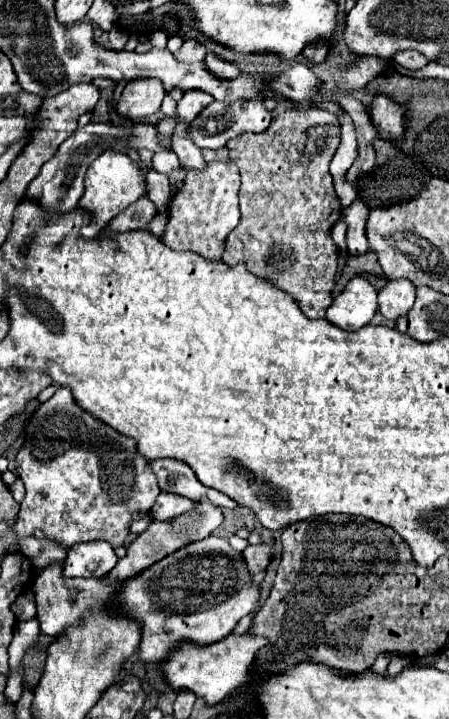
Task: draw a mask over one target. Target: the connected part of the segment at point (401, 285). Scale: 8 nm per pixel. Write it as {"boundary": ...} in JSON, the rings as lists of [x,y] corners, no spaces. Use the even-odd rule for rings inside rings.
{"boundary":[[[393,280],[379,292],[379,310],[385,318],[397,320],[403,316],[415,302],[415,286],[411,280]]]}

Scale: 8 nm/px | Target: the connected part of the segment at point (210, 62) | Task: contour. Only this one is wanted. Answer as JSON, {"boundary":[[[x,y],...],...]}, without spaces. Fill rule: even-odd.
{"boundary":[[[209,52],[205,56],[205,66],[207,66],[209,72],[213,72],[219,78],[235,78],[239,74],[239,64],[229,62],[229,60],[223,60],[223,58],[219,58],[213,52]]]}

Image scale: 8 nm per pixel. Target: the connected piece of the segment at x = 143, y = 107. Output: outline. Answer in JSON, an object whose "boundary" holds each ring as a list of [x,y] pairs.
{"boundary":[[[133,80],[127,82],[117,102],[117,112],[123,118],[139,120],[159,110],[165,90],[161,80]]]}

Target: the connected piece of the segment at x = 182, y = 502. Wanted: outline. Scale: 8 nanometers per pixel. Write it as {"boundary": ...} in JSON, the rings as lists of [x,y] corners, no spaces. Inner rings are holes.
{"boundary":[[[161,492],[157,496],[157,502],[151,510],[151,516],[155,520],[173,520],[185,512],[189,512],[193,508],[193,502],[189,498],[181,498],[177,494],[167,494],[167,492]]]}

